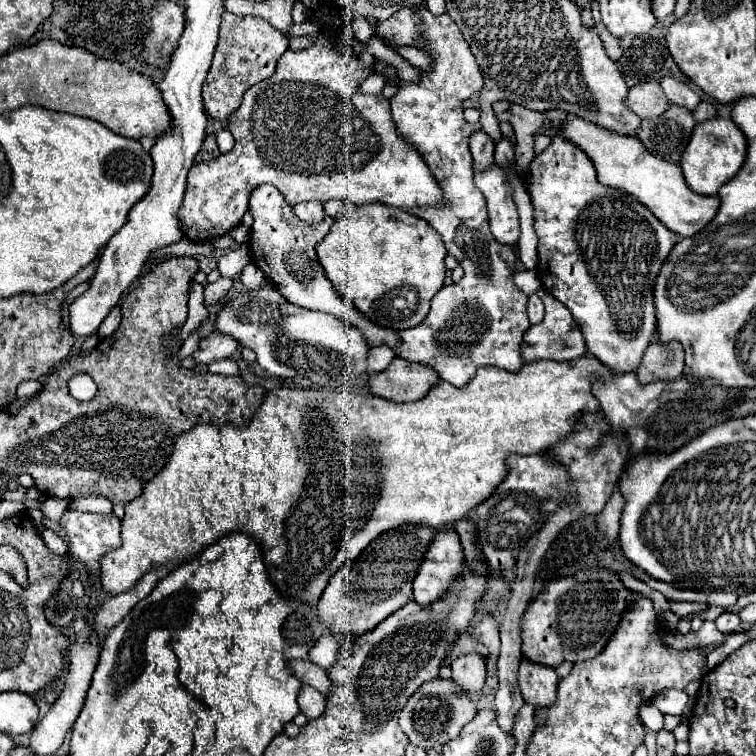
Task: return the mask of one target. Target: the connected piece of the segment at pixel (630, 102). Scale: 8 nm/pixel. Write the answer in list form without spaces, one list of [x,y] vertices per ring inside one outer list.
[[[645,82],[645,84],[637,84],[629,90],[627,96],[627,106],[639,114],[641,118],[651,118],[651,116],[659,116],[669,108],[669,100],[663,94],[663,88],[659,82]]]

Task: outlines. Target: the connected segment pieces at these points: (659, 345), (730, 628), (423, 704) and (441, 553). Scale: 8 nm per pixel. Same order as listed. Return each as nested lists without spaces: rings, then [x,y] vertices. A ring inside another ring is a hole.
[[[655,340],[643,354],[641,366],[637,368],[637,376],[641,384],[651,384],[655,380],[675,380],[683,374],[683,366],[685,366],[683,344],[673,340],[671,344],[665,346],[661,340]]]
[[[723,612],[717,620],[715,620],[717,628],[723,632],[723,634],[733,634],[741,628],[741,618],[739,614],[733,614],[733,612]]]
[[[435,678],[419,688],[407,700],[405,708],[399,714],[399,726],[407,734],[409,742],[415,746],[421,746],[423,750],[427,748],[439,748],[459,736],[461,728],[471,722],[477,714],[477,706],[473,704],[473,698],[469,692],[463,692],[463,688],[457,688],[457,684],[451,678]]]
[[[443,528],[431,542],[427,556],[413,580],[413,596],[421,608],[427,608],[433,600],[451,588],[465,570],[465,554],[459,536],[453,528]]]

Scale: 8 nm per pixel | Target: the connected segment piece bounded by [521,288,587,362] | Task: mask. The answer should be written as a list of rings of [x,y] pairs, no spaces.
[[[543,288],[537,290],[537,294],[541,296],[541,300],[545,300],[545,320],[531,326],[525,336],[523,336],[523,344],[521,344],[521,354],[525,362],[531,360],[575,360],[579,356],[585,356],[587,346],[585,346],[585,338],[581,334],[581,330],[577,328],[571,312],[559,304],[559,300],[555,300],[549,292],[545,292]]]

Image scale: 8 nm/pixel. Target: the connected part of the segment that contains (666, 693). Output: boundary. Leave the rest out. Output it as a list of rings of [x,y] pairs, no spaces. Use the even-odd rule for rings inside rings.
[[[663,690],[659,692],[653,700],[651,700],[663,714],[673,714],[673,716],[679,716],[683,714],[683,708],[685,704],[689,702],[689,696],[683,692],[683,690]]]

